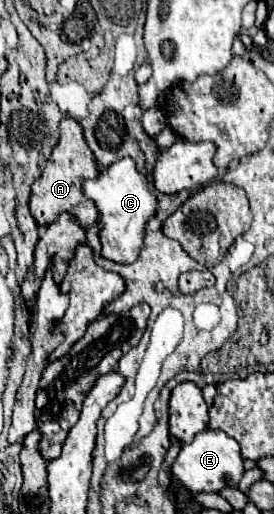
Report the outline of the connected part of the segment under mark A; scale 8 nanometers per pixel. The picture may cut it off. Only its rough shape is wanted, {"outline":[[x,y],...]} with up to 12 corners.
{"outline":[[61,121],[61,141],[31,209],[39,225],[73,213],[83,227],[99,221],[81,183],[97,177],[83,127]]}

